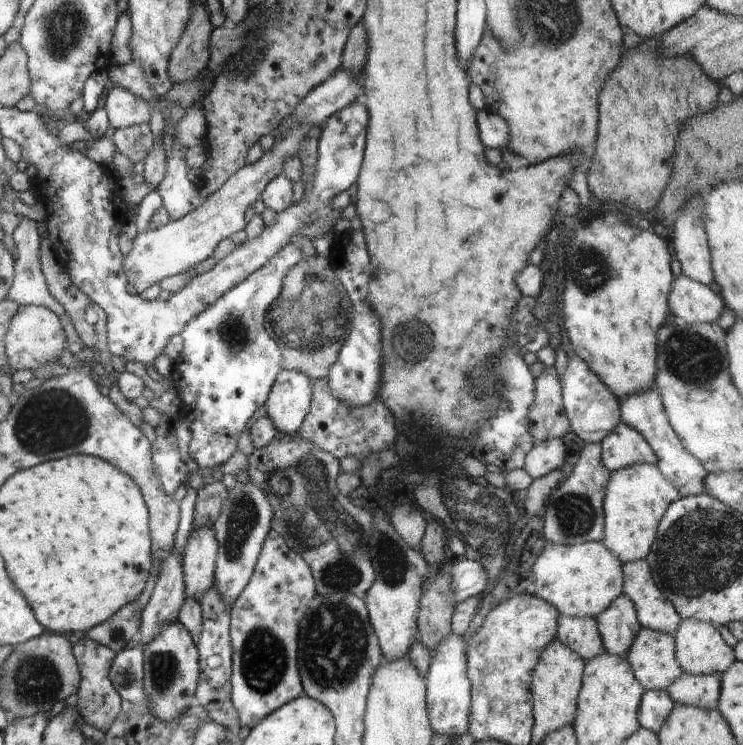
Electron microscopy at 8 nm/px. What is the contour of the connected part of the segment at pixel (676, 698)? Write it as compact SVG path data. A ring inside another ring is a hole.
M683 672L678 680L674 680L674 684L670 684L667 693L674 704L716 710L720 688L720 674L693 675Z

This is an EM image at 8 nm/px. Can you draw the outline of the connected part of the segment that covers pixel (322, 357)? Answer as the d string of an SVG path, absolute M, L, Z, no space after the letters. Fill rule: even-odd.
M304 253L303 258L286 274L278 299L264 316L266 333L280 348L282 369L295 369L305 373L312 380L325 378L351 331L353 308L345 295L346 289L339 283L329 258L318 253L314 256L307 256Z

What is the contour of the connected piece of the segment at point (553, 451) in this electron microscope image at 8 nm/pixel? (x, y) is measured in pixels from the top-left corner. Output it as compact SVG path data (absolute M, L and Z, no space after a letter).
M561 438L536 443L526 455L524 469L532 479L546 476L556 469L566 469L568 453Z

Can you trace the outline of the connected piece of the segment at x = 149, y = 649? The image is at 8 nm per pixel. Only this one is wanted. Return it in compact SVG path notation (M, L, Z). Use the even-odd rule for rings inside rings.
M179 620L167 623L150 644L145 644L143 650L143 684L142 690L148 700L148 712L170 724L178 720L184 712L195 708L195 692L200 680L200 661L197 645L190 632L182 626Z

